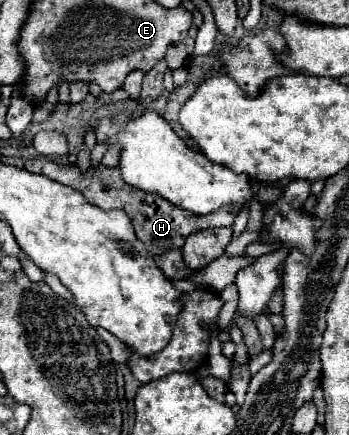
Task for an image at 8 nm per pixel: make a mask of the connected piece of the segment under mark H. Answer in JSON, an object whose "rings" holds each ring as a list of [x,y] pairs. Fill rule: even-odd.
{"rings":[[[42,156],[38,158],[30,158],[24,168],[28,172],[40,172],[56,182],[62,182],[62,184],[68,184],[72,188],[76,188],[78,192],[82,192],[86,196],[86,200],[90,204],[96,204],[104,210],[112,210],[112,208],[120,208],[124,210],[132,224],[134,224],[134,230],[136,230],[136,236],[146,244],[150,246],[148,252],[152,254],[152,258],[156,260],[158,268],[164,272],[166,278],[170,280],[180,280],[180,278],[186,278],[186,274],[190,274],[190,268],[186,268],[184,260],[182,260],[182,244],[186,240],[188,234],[196,232],[196,230],[206,230],[206,228],[216,228],[216,226],[232,226],[234,218],[238,216],[240,208],[238,206],[226,206],[222,210],[216,210],[208,216],[194,216],[190,212],[182,212],[180,208],[174,208],[170,202],[162,200],[160,196],[154,196],[154,194],[146,194],[130,184],[126,184],[120,176],[120,170],[118,168],[106,168],[103,164],[99,164],[96,169],[90,167],[86,174],[80,174],[78,168],[74,166],[68,166],[68,168],[62,168],[58,166],[56,162],[52,160],[46,160]]]}

